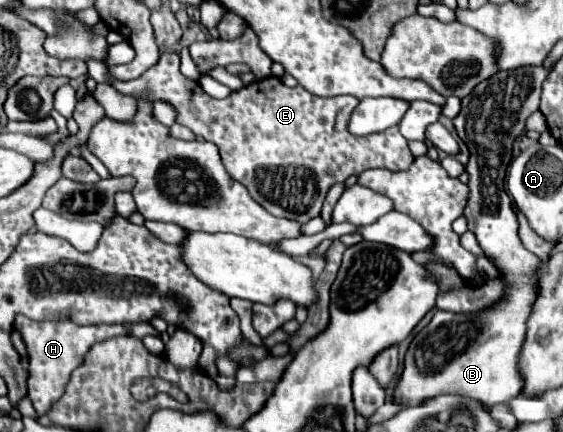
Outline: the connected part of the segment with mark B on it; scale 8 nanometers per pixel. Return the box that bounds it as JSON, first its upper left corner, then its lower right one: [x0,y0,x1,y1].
[393,66,547,410]

